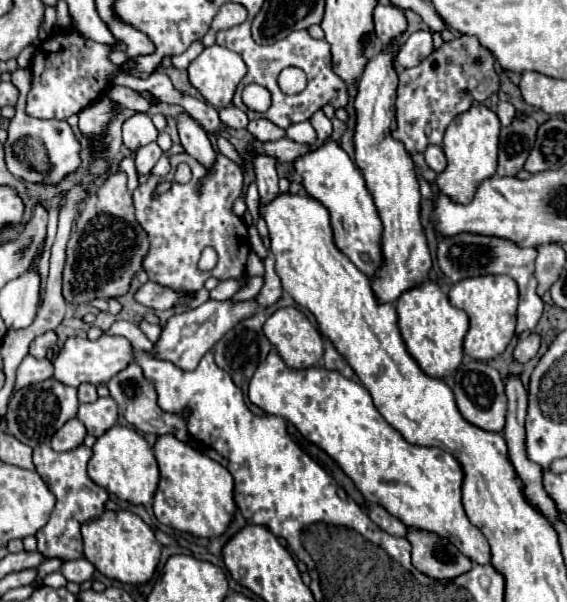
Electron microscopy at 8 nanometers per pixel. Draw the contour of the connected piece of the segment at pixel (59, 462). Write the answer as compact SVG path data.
M40 444L34 450L36 472L42 476L42 480L48 482L48 488L56 496L56 506L50 514L48 524L36 532L38 552L42 552L46 558L54 558L54 556L64 560L82 558L82 534L80 534L82 522L98 518L106 512L108 492L98 484L94 484L86 472L90 458L92 458L92 450L84 444L68 452L56 452L46 444Z

